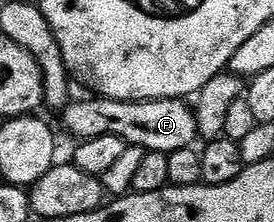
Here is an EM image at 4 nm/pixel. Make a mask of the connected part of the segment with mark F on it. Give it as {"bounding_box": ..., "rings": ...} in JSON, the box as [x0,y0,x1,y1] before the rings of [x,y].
{"bounding_box":[63,96,199,154],"rings":[[[89,96],[86,102],[77,102],[77,100],[70,101],[69,105],[63,111],[65,117],[65,130],[73,137],[73,140],[84,140],[86,138],[94,138],[95,136],[119,136],[126,144],[130,146],[141,146],[146,152],[154,150],[155,152],[163,152],[170,154],[176,150],[188,150],[194,145],[193,141],[198,141],[199,135],[197,132],[197,116],[194,107],[188,101],[179,98],[153,98],[149,102],[120,102],[114,98],[102,98],[100,96]]]}

